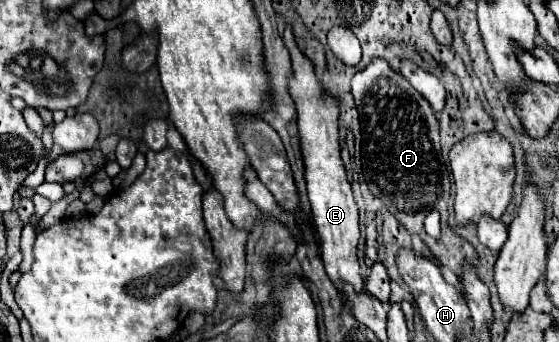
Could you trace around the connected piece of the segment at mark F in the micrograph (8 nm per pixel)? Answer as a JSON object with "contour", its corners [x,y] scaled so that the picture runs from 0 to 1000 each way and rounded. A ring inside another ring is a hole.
{"contour":[[[667,173],[653,202],[639,208],[628,237],[628,272],[646,354],[646,430],[649,430],[649,512],[671,576],[689,588],[703,635],[710,635],[732,681],[742,681],[767,716],[771,740],[807,787],[825,804],[825,769],[853,763],[853,734],[846,716],[803,670],[803,500],[789,459],[785,424],[785,354],[764,289],[750,278],[721,231],[714,208],[703,208],[689,173]],[[771,611],[789,623],[789,693],[775,699],[757,670],[757,640]]]}

